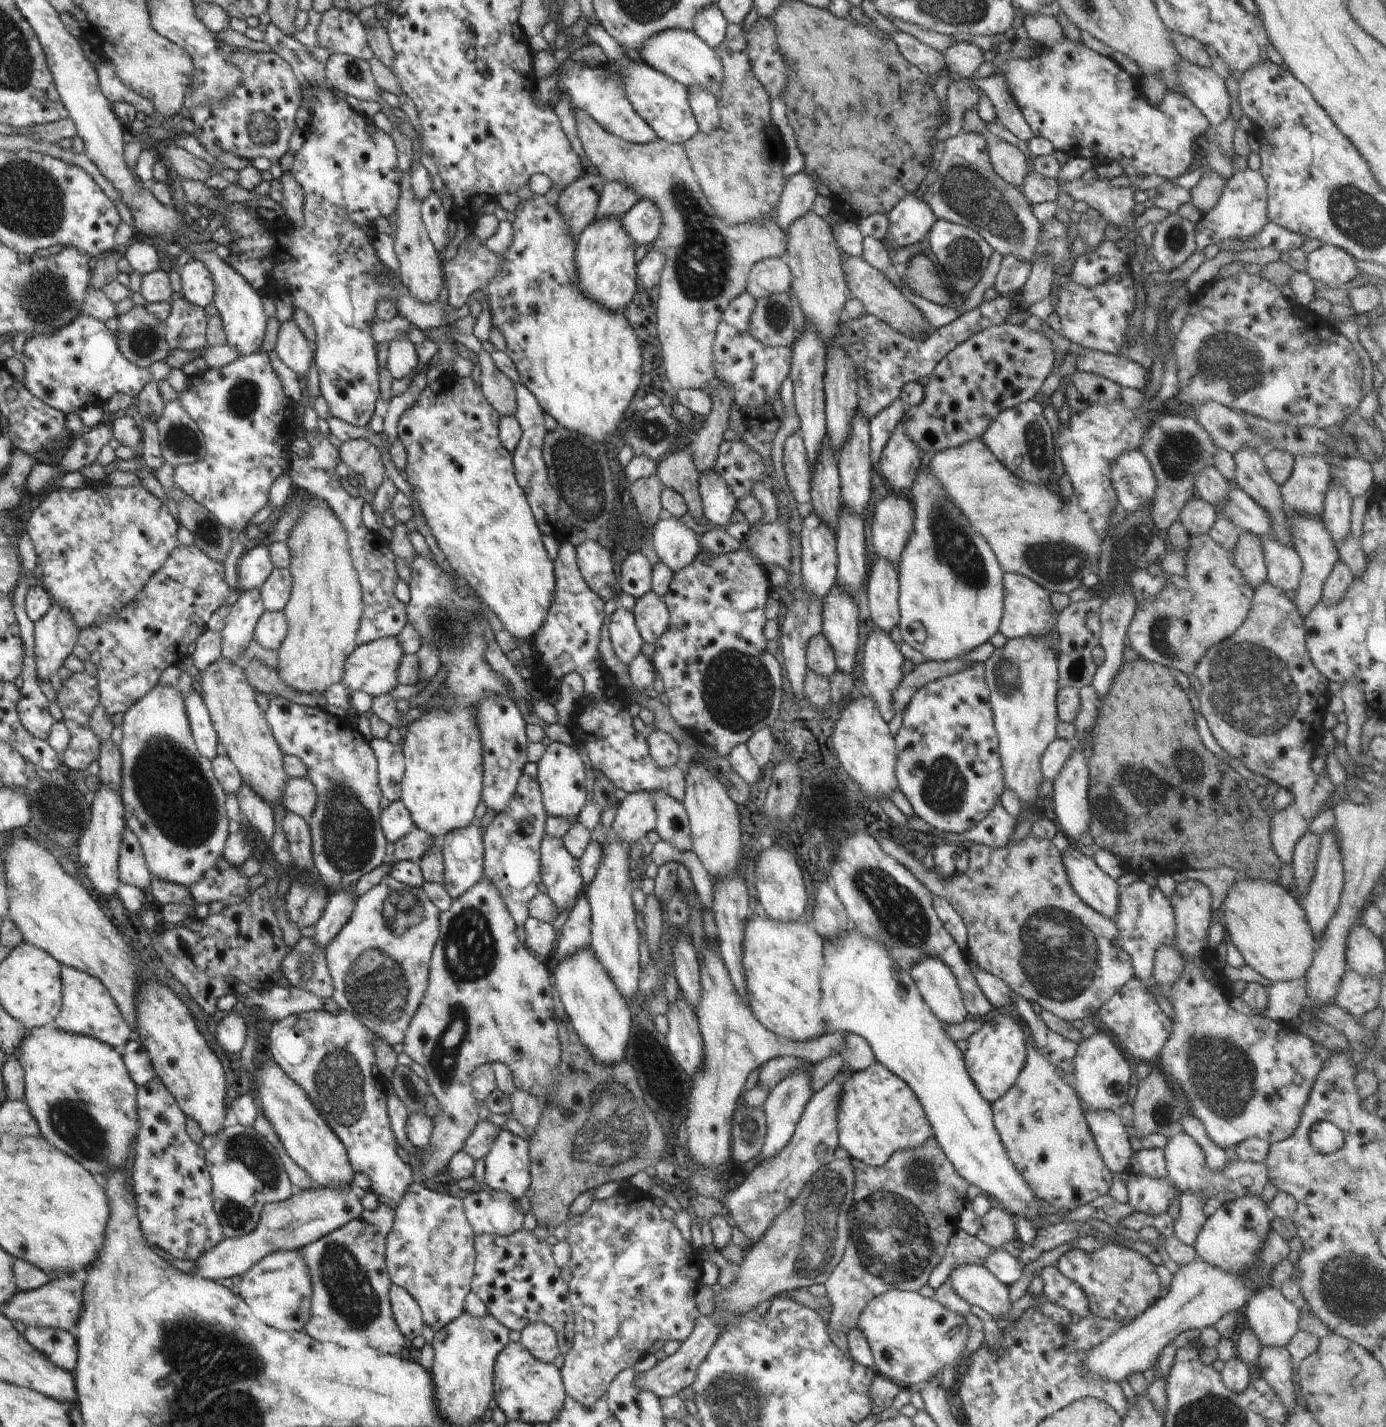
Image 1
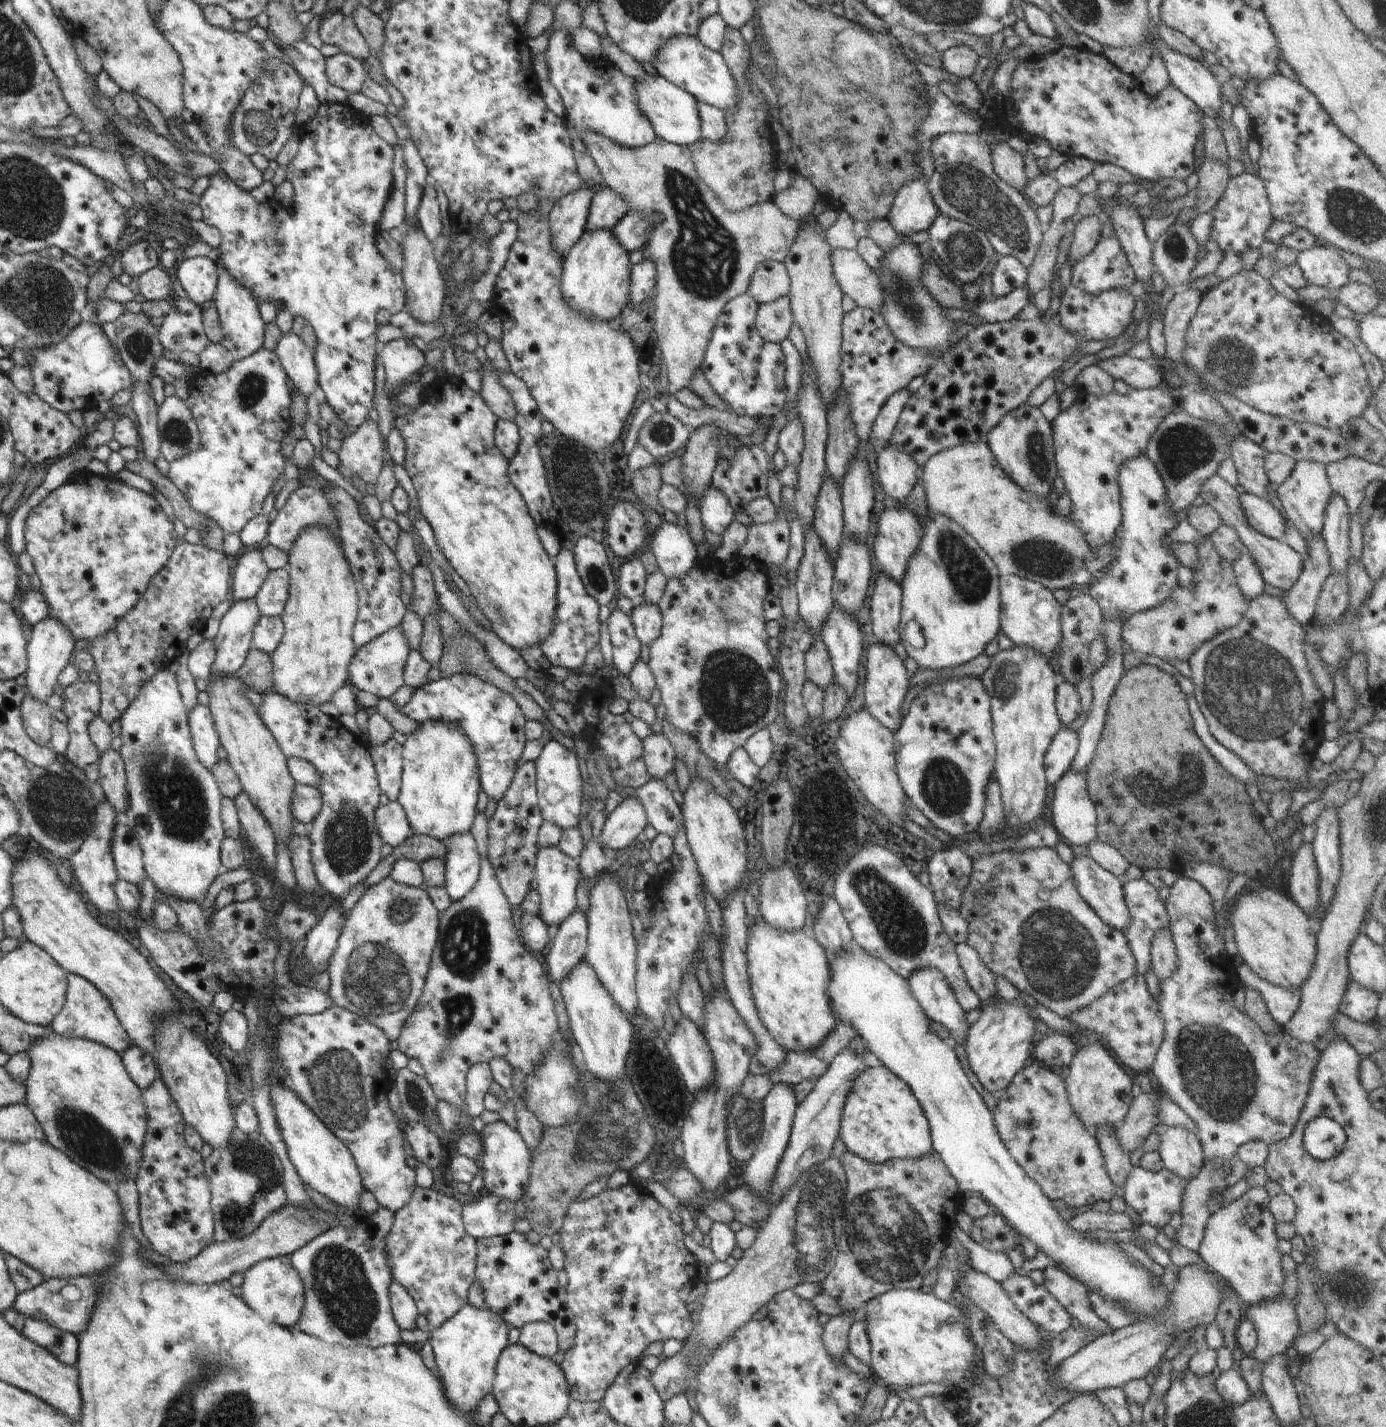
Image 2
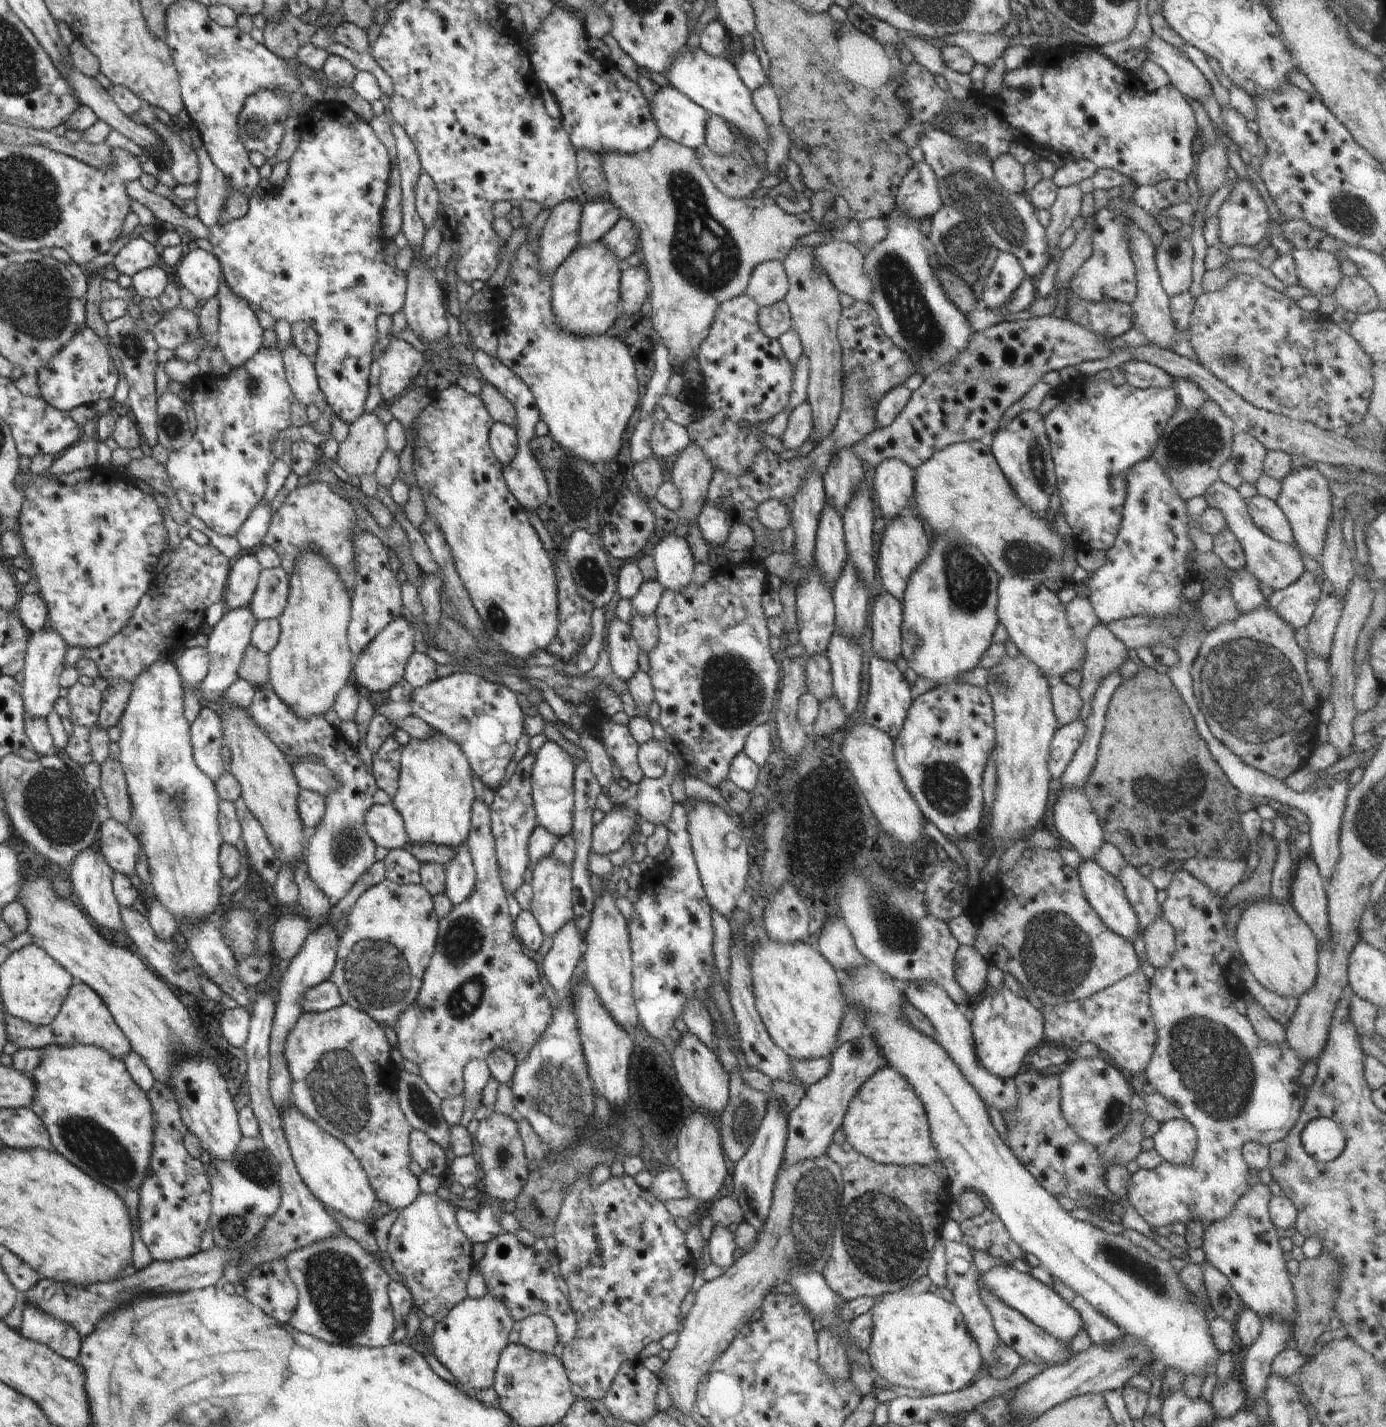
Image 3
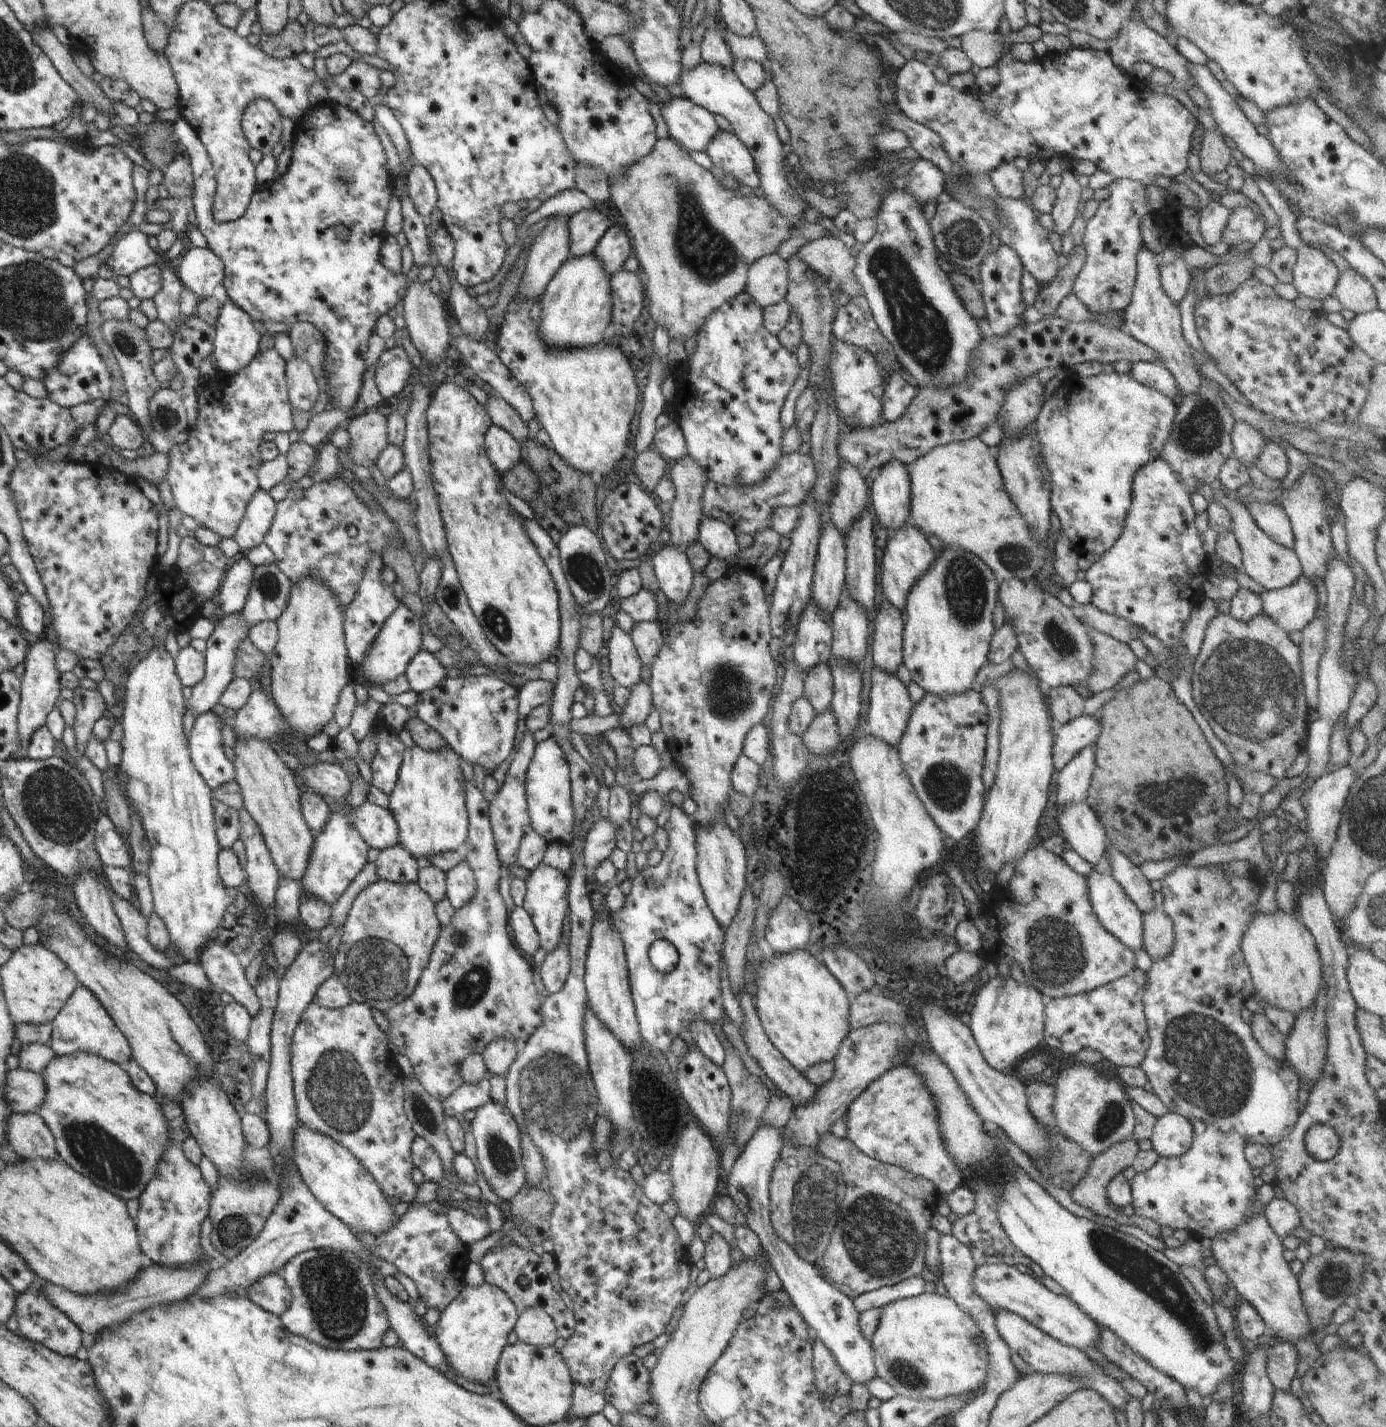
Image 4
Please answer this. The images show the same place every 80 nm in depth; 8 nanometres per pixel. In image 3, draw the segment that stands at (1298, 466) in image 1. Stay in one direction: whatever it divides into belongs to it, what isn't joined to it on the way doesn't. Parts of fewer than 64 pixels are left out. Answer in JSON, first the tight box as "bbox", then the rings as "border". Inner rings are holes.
{"bbox":[1275,466,1332,560],"border":[[[1302,466],[1283,478],[1281,492],[1275,501],[1290,523],[1296,544],[1315,560],[1322,554],[1327,539],[1326,533],[1332,512],[1331,495],[1327,478],[1315,467]]]}

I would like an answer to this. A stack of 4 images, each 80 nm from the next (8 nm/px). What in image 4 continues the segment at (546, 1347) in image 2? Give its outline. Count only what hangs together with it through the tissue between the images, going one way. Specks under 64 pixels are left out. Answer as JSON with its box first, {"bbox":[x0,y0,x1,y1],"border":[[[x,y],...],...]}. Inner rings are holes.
{"bbox":[513,1307,558,1347],"border":[[[538,1307],[520,1313],[513,1331],[518,1341],[537,1347],[553,1346],[558,1338],[554,1321]]]}

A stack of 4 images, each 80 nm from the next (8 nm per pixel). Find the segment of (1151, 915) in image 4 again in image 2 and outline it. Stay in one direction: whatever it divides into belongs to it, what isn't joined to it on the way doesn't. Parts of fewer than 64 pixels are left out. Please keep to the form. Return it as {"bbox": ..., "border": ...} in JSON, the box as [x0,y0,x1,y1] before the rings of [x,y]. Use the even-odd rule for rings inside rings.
{"bbox":[1150,929,1179,981],"border":[[[1163,929],[1155,933],[1155,938],[1151,942],[1150,954],[1151,969],[1154,971],[1154,974],[1160,981],[1170,978],[1179,963],[1170,930]]]}

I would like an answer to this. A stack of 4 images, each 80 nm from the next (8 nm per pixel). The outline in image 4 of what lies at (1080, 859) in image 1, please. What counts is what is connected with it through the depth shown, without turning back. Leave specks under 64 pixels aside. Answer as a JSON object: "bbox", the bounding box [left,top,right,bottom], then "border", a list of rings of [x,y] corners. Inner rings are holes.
{"bbox":[1085,869,1143,953],"border":[[[1094,869],[1085,878],[1088,887],[1090,902],[1100,924],[1115,936],[1122,944],[1138,953],[1143,950],[1143,914],[1138,907],[1128,898],[1124,889],[1108,873],[1101,873]]]}

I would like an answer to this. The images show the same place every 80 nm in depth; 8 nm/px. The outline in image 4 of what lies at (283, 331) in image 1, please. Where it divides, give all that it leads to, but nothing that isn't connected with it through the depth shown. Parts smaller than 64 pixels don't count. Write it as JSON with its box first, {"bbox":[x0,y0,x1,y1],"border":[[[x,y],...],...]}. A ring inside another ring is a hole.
{"bbox":[285,354,329,414],"border":[[[295,354],[286,361],[285,379],[293,408],[314,414],[329,407],[327,394],[321,390],[312,367],[302,357]]]}

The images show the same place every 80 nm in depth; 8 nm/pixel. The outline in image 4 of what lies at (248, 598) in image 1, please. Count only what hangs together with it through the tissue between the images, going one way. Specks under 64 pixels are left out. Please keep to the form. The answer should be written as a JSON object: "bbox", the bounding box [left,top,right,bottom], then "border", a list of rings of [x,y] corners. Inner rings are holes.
{"bbox":[187,612,251,717],"border":[[[241,612],[220,616],[214,625],[212,636],[207,638],[207,649],[205,651],[205,677],[190,690],[187,690],[187,709],[190,709],[195,717],[208,712],[218,703],[224,690],[236,677],[233,668],[236,662],[238,645],[247,638],[251,626],[243,617]]]}

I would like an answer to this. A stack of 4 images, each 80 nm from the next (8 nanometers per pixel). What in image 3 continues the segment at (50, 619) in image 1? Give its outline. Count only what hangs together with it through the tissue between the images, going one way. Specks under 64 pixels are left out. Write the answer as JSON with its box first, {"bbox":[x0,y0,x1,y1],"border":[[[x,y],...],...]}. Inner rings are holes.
{"bbox":[21,625,68,719],"border":[[[48,625],[42,630],[31,633],[28,637],[23,668],[24,682],[21,690],[25,718],[44,717],[46,719],[48,715],[54,712],[54,702],[60,696],[58,693],[61,688],[59,676],[65,667],[65,654],[68,646],[60,634]]]}

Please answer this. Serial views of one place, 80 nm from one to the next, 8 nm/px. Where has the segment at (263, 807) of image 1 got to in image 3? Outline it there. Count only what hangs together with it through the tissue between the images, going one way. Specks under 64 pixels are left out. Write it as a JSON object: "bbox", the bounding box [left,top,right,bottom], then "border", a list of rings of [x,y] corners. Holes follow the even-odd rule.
{"bbox":[233,797,281,888],"border":[[[240,797],[233,803],[235,804],[241,826],[240,841],[246,846],[247,854],[252,859],[251,864],[260,876],[260,881],[273,888],[281,867],[280,859],[267,839],[262,825],[249,811],[244,799]]]}

